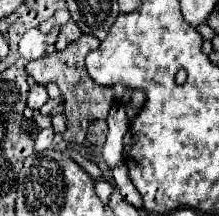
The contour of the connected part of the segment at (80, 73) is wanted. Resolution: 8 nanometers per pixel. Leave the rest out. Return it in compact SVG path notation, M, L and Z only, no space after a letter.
M81 34L79 40L75 40L73 44L69 44L65 50L61 52L51 52L39 60L33 60L25 66L25 72L29 76L35 78L37 84L47 84L47 82L55 82L63 94L65 100L65 116L67 116L67 124L69 130L63 132L63 140L65 142L73 142L73 144L83 144L85 140L85 132L91 120L95 118L105 118L109 108L115 102L113 92L109 92L111 88L107 86L99 86L97 82L93 82L93 78L87 74L85 68L85 56L95 50L99 46L99 40L91 34Z

